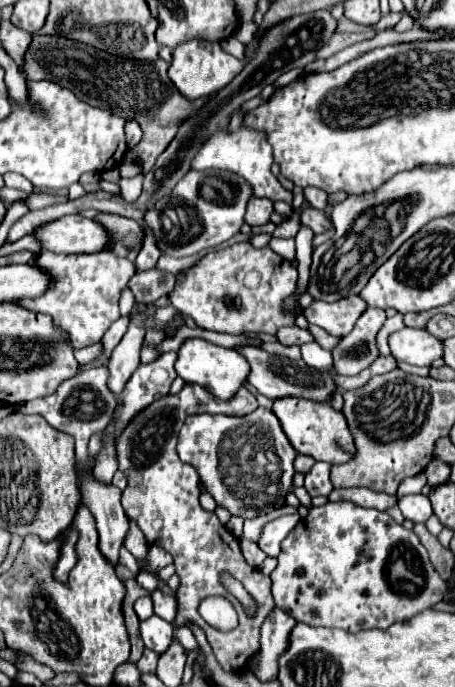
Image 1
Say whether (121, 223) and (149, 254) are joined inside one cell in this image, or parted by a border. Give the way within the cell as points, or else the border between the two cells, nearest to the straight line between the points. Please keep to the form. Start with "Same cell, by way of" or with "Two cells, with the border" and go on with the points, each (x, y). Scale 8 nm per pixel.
Two cells, with the border (135, 262), (136, 258), (138, 257), (138, 254), (140, 253), (140, 250), (142, 249), (143, 228), (141, 223)

